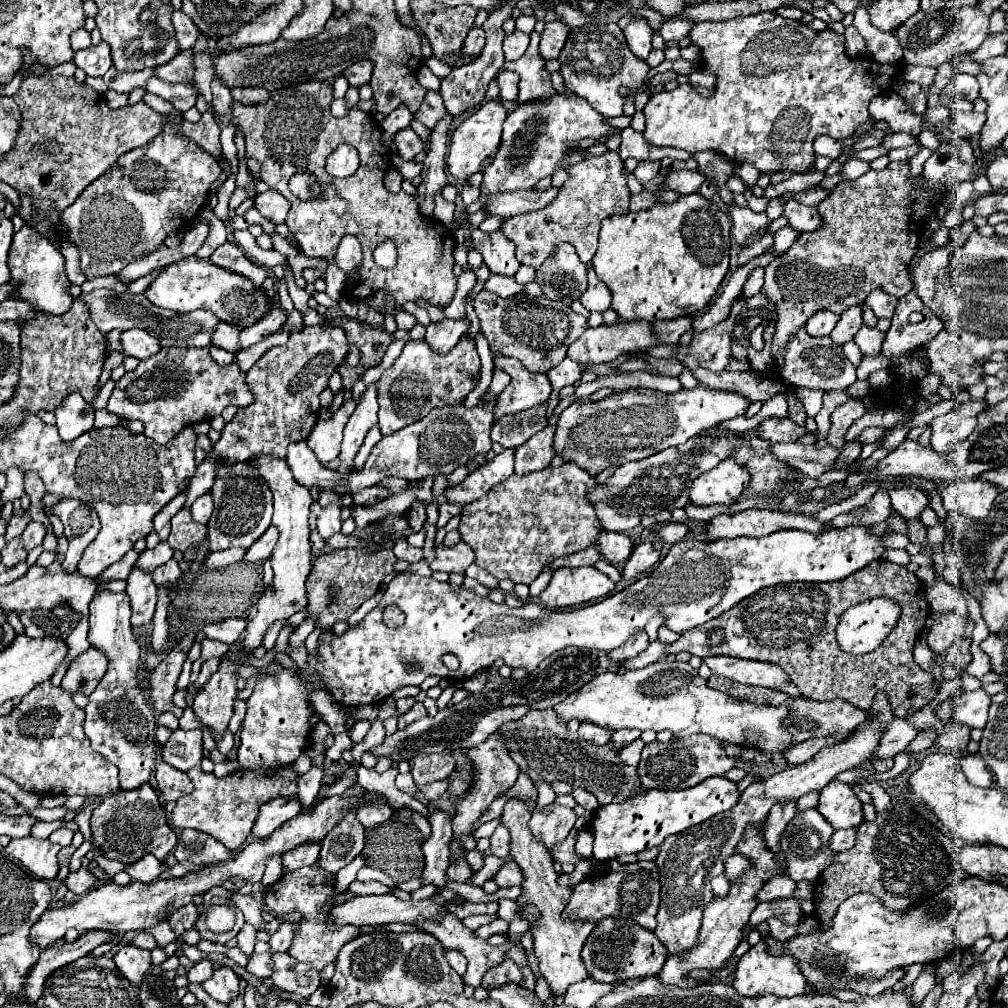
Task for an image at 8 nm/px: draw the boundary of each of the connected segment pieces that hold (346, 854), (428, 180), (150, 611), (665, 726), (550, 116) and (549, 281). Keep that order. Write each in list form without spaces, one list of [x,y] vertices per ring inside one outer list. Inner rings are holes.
[[[350,812],[322,842],[320,850],[320,866],[328,872],[338,872],[346,864],[352,862],[364,848],[366,830],[356,820],[356,814]]]
[[[452,114],[440,120],[432,130],[432,150],[424,160],[422,184],[416,188],[416,198],[422,216],[432,216],[434,212],[434,196],[448,184],[446,180],[446,132],[450,130]]]
[[[134,568],[126,582],[126,594],[132,606],[132,626],[150,624],[156,612],[156,584],[152,582],[152,574]]]
[[[656,662],[642,670],[628,670],[626,674],[600,674],[580,692],[564,698],[554,708],[560,724],[570,720],[592,722],[604,730],[670,730],[676,736],[690,736],[696,732],[708,734],[718,740],[732,744],[754,746],[764,752],[770,752],[774,764],[786,766],[782,760],[782,750],[792,746],[792,738],[784,728],[786,708],[772,708],[764,704],[752,704],[746,700],[736,700],[724,692],[710,690],[706,680],[688,662]]]
[[[554,92],[552,96],[544,96],[544,100],[518,104],[506,116],[502,142],[496,156],[482,170],[484,180],[480,184],[480,196],[470,206],[466,206],[464,212],[484,210],[484,202],[500,192],[532,190],[538,180],[554,174],[556,164],[560,164],[560,158],[566,156],[566,142],[592,138],[598,144],[604,144],[614,134],[614,126],[610,126],[608,120],[588,104],[588,100],[576,96],[574,92]]]
[[[560,244],[536,270],[536,278],[546,298],[572,304],[586,290],[586,264],[580,262],[572,244]]]

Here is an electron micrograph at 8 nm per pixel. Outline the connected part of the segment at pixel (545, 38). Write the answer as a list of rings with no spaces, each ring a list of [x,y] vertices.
[[[554,20],[554,22],[546,24],[544,32],[542,32],[542,40],[540,40],[540,54],[546,60],[558,58],[562,46],[566,44],[568,32],[570,32],[570,28],[564,22],[560,22],[560,20]]]

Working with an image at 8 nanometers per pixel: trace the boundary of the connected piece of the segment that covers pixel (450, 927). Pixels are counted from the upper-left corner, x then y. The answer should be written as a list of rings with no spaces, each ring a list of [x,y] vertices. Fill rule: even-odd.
[[[446,916],[442,920],[428,920],[418,924],[424,932],[436,936],[446,948],[456,948],[468,958],[468,970],[464,974],[464,984],[478,988],[482,984],[482,976],[492,966],[500,964],[506,958],[506,950],[510,944],[504,946],[490,946],[486,940],[478,938],[468,930],[462,920],[456,916]]]

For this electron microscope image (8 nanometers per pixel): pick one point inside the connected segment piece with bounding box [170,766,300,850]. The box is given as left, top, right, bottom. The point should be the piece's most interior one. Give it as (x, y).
(225, 808)

